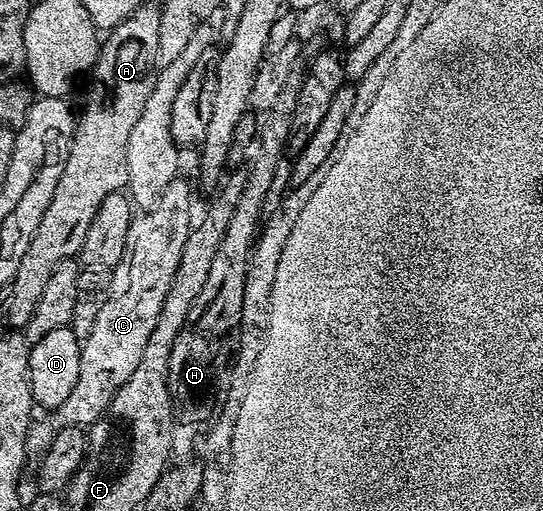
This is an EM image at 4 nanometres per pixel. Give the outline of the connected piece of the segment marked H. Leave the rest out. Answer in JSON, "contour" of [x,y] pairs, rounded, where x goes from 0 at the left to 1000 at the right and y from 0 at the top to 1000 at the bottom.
{"contour":[[[560,121],[540,123],[529,149],[529,166],[521,166],[514,190],[495,213],[473,225],[470,284],[451,294],[448,378],[440,378],[433,417],[425,417],[425,434],[418,438],[418,456],[411,456],[411,472],[403,472],[403,489],[381,532],[381,552],[366,571],[366,581],[359,581],[359,597],[352,597],[344,613],[344,628],[337,628],[330,659],[322,659],[322,675],[315,675],[308,753],[319,779],[320,892],[348,894],[357,888],[366,861],[398,820],[422,763],[425,712],[444,652],[448,558],[455,550],[459,507],[466,501],[466,479],[473,474],[477,442],[484,432],[492,370],[514,341],[516,327],[510,325],[517,319],[525,288],[529,295],[536,221],[543,221],[543,198],[551,198],[562,133]]]}

